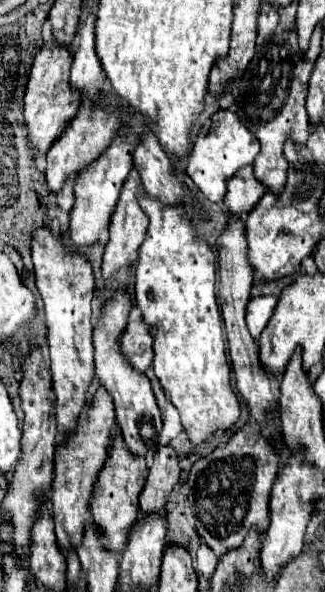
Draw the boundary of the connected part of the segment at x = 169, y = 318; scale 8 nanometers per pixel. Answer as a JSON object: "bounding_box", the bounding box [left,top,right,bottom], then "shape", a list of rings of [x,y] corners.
{"bounding_box":[135,192,241,444],"shape":[[[145,192],[139,202],[149,216],[149,228],[135,266],[135,302],[145,322],[155,326],[155,376],[179,410],[189,440],[201,444],[217,430],[229,430],[241,414],[231,388],[221,310],[215,296],[215,254],[197,238],[187,210],[163,206]]]}

